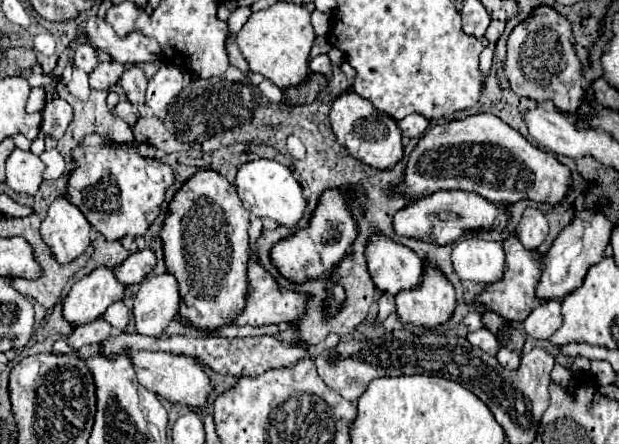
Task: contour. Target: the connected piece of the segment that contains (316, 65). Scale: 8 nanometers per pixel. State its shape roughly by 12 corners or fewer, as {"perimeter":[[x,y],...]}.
{"perimeter":[[328,54],[312,58],[310,70],[332,76]]}

